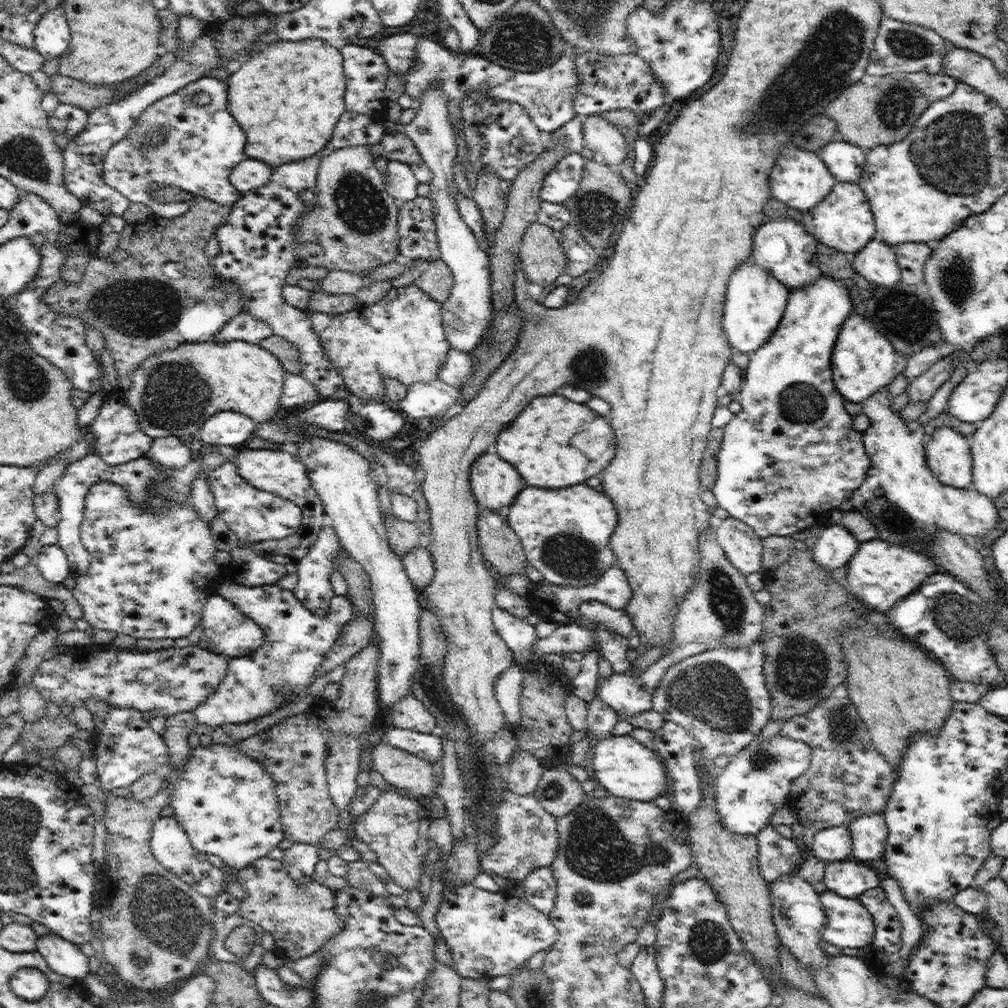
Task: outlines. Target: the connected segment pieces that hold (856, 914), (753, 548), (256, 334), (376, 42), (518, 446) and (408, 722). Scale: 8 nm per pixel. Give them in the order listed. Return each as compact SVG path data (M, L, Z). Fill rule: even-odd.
M834 891L820 893L826 911L827 923L821 930L823 940L841 948L864 948L873 944L875 922L868 909L856 898L846 898Z
M727 517L714 532L728 560L744 575L763 571L763 542L745 522Z
M250 313L234 316L220 334L215 335L215 342L230 342L231 340L245 340L250 344L259 344L262 339L272 336L274 331L266 323L256 319Z
M398 33L394 35L377 35L369 40L366 46L371 46L372 50L380 53L385 58L389 72L403 76L409 73L415 58L414 51L420 44L421 38L412 33Z
M554 394L554 396L534 398L522 410L522 414L508 428L502 430L502 436L498 436L498 444L493 448L498 448L498 454L506 458L506 462L510 462L520 472L526 484L540 486L540 488L564 488L564 486L580 484L590 476L596 476L600 470L604 470L614 458L616 442L614 442L614 430L602 416L592 412L586 404L578 404L564 396Z
M411 692L401 701L391 706L393 727L430 734L435 731L436 720L428 712L421 700L418 700Z

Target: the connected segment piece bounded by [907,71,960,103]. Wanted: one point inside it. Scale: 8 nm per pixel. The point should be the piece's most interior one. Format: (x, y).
(934, 87)

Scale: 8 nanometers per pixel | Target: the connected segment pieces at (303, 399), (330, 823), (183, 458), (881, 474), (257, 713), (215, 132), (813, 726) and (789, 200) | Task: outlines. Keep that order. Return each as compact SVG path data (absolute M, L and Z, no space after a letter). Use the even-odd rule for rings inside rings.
M300 373L285 375L284 387L280 395L280 406L283 408L280 410L281 414L293 407L302 407L303 404L309 407L313 403L324 400L324 397L314 390L314 386L302 377Z
M373 637L371 643L358 651L347 663L345 663L346 672L339 682L339 696L332 702L326 702L323 699L314 703L308 713L296 714L282 719L280 724L272 726L266 734L258 733L246 740L242 740L236 746L242 751L242 754L258 761L274 779L276 784L276 797L283 824L284 838L292 843L308 843L320 847L320 840L332 829L338 828L339 823L338 807L334 805L326 779L326 770L324 763L328 757L328 731L334 731L336 735L348 735L354 739L364 740L367 735L368 727L373 726L374 718L380 708L378 694L378 661L380 658L380 649L378 640Z
M181 437L153 438L150 450L144 457L159 462L163 469L181 469L191 459L190 448Z
M888 387L876 391L862 402L863 411L872 421L862 432L871 465L864 482L851 496L853 508L870 519L878 529L878 537L886 542L898 542L912 550L933 556L927 544L936 529L944 529L970 541L986 537L998 525L1000 517L993 499L978 489L960 489L940 482L930 470L922 439L924 424L919 419L904 421L892 409Z
M226 578L220 583L217 592L260 625L266 633L266 642L250 655L231 658L228 672L218 690L193 710L197 724L215 728L226 724L248 723L286 706L290 697L305 695L325 654L337 641L343 628L355 618L354 604L347 595L334 595L328 615L320 617L310 612L293 591L278 583L240 586Z
M203 76L150 105L140 115L138 122L135 122L127 136L110 147L103 162L105 183L128 198L130 204L138 203L146 206L148 215L164 218L181 217L189 211L190 203L188 200L155 202L151 195L151 188L155 184L169 184L169 186L184 190L188 197L202 197L217 202L219 205L230 206L238 202L242 194L234 188L229 181L229 176L233 168L246 158L246 134L227 109L227 90L227 81ZM154 131L163 134L163 142L147 142L149 134Z
M830 695L806 714L796 714L783 722L782 737L806 743L811 749L808 769L793 784L788 794L788 804L797 812L799 822L804 826L804 856L798 867L806 882L823 882L826 862L813 853L811 844L814 834L823 828L848 825L848 821L864 813L883 814L886 803L894 791L896 771L874 747L868 727L858 714L849 696Z
M792 143L784 145L782 152L777 156L776 162L771 168L769 176L772 196L803 212L822 202L823 198L830 194L836 181L823 159L816 152L802 150Z

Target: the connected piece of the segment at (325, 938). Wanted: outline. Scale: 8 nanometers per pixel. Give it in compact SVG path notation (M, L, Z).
M260 858L230 878L239 881L246 891L239 913L272 935L276 954L285 960L298 960L316 953L343 929L343 920L335 913L335 891L314 880L305 885L296 884L272 858Z

